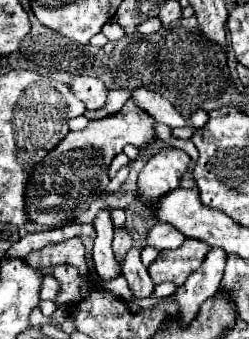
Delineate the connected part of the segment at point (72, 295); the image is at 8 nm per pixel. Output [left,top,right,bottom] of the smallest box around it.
[52,265,80,307]

